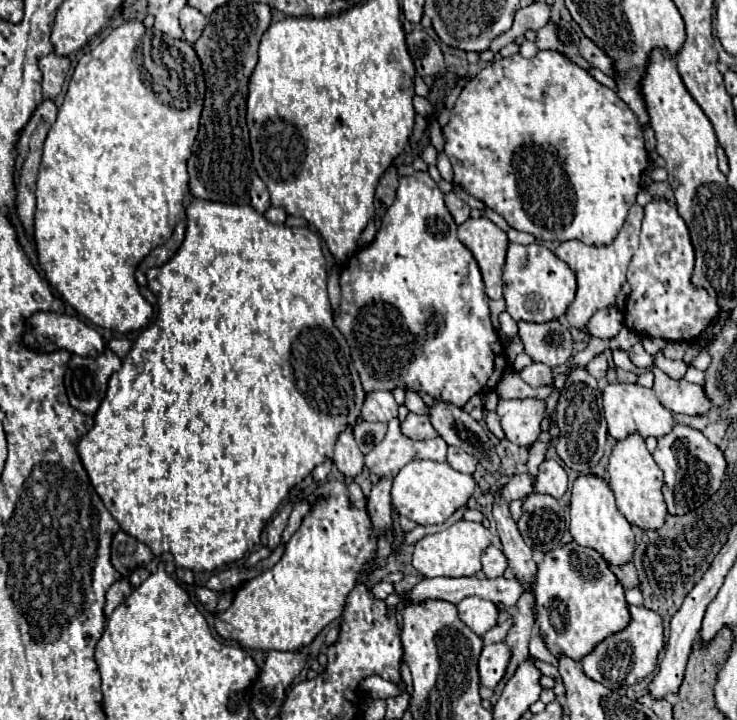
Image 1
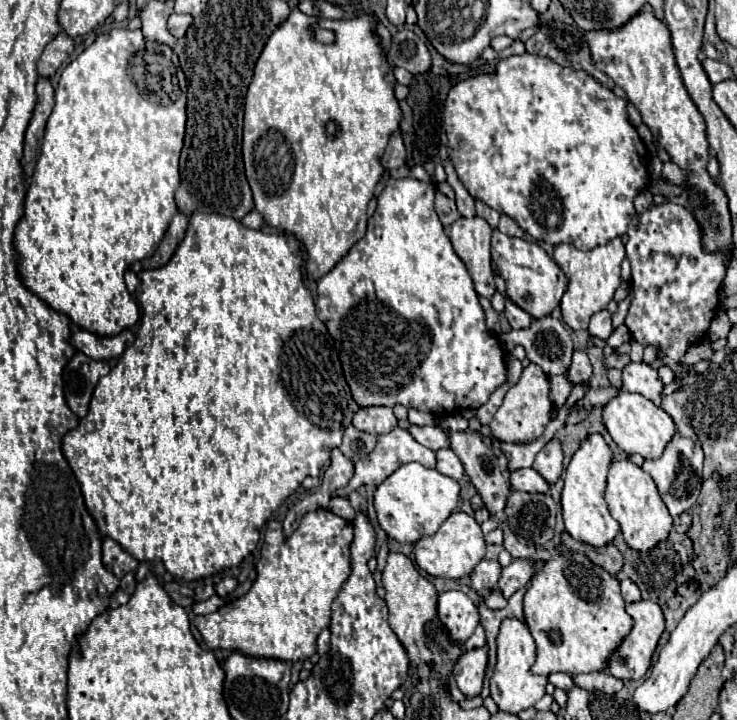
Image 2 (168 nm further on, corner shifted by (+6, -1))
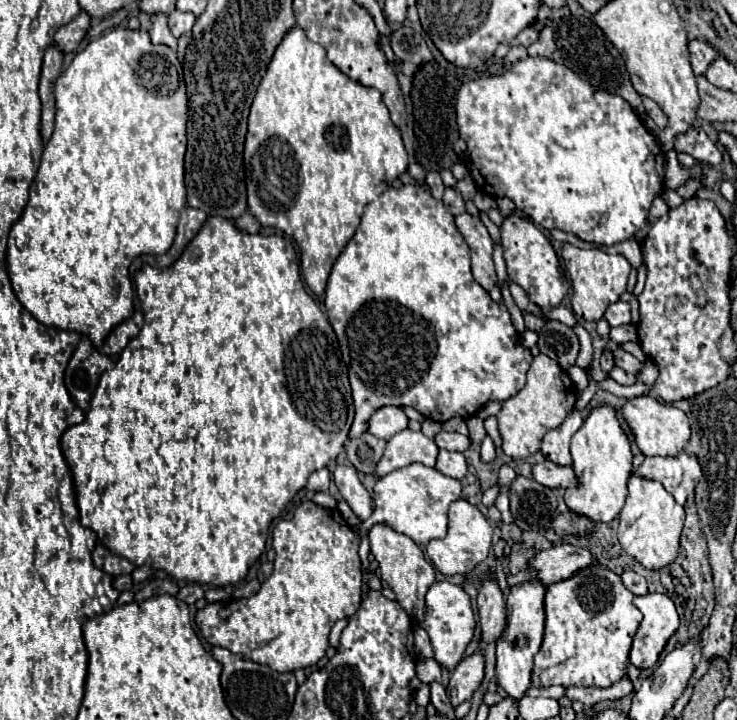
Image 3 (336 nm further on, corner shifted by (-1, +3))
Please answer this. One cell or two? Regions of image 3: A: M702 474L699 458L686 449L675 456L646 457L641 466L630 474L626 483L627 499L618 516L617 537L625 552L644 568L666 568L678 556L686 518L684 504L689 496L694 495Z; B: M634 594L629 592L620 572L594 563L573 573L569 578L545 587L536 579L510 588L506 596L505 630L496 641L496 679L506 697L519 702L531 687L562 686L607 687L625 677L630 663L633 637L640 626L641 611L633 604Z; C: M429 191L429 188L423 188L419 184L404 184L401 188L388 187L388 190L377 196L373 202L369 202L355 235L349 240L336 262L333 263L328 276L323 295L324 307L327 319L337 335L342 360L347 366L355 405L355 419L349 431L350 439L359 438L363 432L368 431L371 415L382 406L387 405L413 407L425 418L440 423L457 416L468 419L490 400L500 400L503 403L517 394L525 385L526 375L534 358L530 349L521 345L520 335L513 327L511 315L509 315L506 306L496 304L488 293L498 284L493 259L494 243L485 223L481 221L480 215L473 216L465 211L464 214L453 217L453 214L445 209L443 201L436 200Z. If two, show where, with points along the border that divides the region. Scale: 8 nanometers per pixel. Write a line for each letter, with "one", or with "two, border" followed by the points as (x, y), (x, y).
A: two, border (634, 471), (658, 481), (674, 501), (678, 505), (683, 506)
B: two, border (546, 587), (543, 597), (543, 635), (538, 652), (533, 657), (530, 674), (533, 685)
C: two, border (454, 217), (454, 225), (469, 249), (472, 276), (487, 291)

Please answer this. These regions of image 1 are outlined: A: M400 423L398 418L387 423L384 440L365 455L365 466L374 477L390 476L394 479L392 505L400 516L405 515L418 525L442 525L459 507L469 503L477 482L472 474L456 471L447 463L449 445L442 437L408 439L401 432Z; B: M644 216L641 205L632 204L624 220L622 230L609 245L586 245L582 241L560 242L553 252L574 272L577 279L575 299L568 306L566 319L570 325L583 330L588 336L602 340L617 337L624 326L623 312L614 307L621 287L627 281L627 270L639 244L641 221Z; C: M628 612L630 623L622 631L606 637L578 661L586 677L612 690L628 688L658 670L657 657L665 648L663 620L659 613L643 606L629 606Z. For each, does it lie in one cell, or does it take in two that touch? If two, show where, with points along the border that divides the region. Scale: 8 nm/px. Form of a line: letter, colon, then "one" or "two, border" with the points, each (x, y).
A: two, border (446, 461), (414, 459), (392, 477)
B: two, border (613, 306), (606, 306), (596, 310), (589, 317), (583, 329)
C: one

